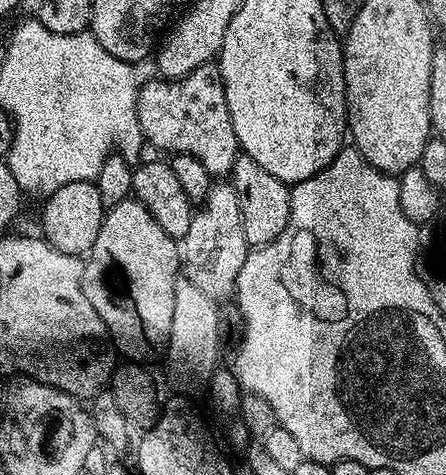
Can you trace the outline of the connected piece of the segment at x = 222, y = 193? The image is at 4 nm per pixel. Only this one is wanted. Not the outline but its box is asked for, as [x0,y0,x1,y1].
[179,182,250,302]

